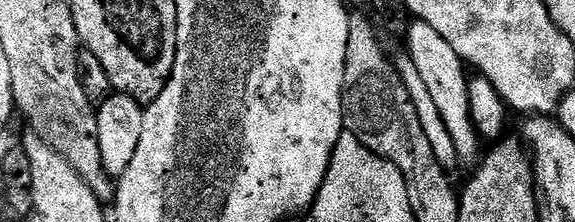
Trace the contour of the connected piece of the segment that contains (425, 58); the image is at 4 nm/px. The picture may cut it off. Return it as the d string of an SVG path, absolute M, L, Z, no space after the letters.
M413 19L407 25L407 36L408 51L406 51L406 56L414 62L418 75L422 77L422 82L430 94L430 99L433 100L434 106L438 106L438 114L442 114L442 122L446 124L446 130L450 132L450 138L454 140L454 150L457 157L461 161L472 159L475 161L481 155L481 141L476 135L476 129L472 127L472 119L468 109L470 76L466 71L464 61L460 59L458 54L454 54L450 42L446 42L446 38L442 38L442 34L438 34L438 30L434 30L426 22Z

